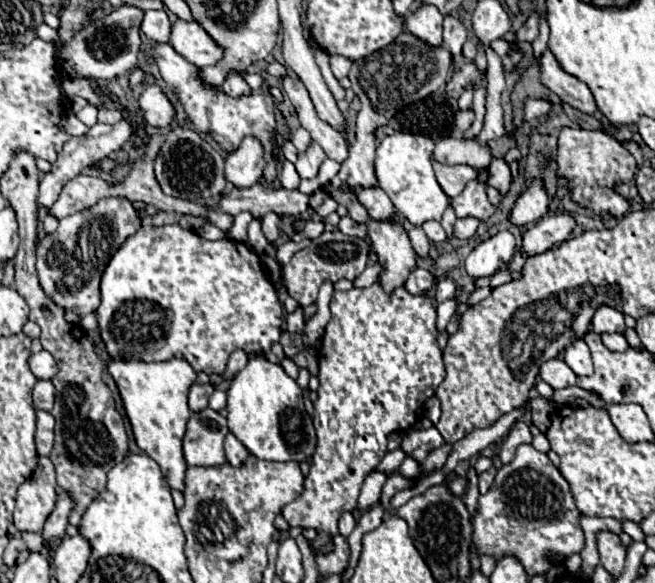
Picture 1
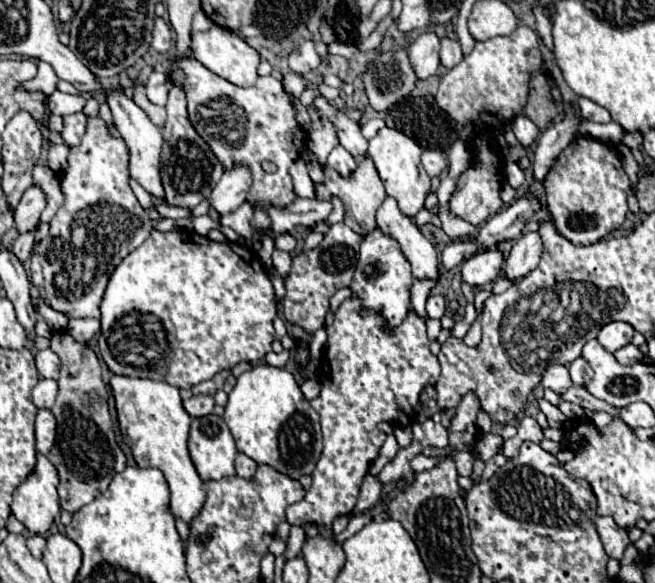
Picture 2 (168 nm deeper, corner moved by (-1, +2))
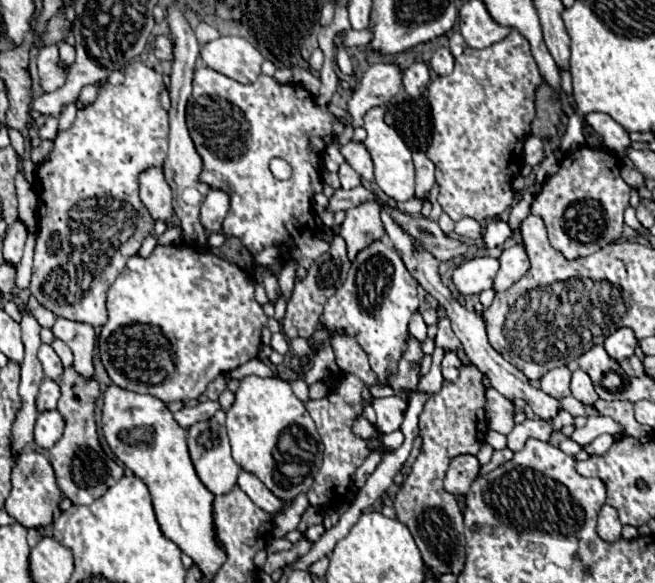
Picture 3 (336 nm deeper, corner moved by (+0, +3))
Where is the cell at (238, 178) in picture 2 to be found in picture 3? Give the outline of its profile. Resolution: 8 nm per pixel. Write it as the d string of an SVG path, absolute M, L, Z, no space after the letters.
M212 189L200 205L200 223L208 233L220 233L222 221L228 213L230 197L224 191Z

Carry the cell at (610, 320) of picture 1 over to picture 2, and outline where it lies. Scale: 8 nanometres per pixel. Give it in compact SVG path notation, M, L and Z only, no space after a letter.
M609 322L605 324L599 334L597 334L597 340L601 342L601 346L609 352L615 352L619 348L623 348L625 344L631 342L633 338L633 326L627 324L627 322Z

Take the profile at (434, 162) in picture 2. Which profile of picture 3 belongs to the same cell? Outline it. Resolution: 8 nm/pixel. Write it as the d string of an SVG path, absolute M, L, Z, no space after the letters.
M420 151L412 153L416 169L416 199L428 199L434 185L434 163Z

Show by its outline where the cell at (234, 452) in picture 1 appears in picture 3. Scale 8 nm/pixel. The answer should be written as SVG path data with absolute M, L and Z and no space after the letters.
M240 471L240 475L238 475L238 487L240 487L262 511L266 511L266 513L270 513L270 515L278 515L278 513L284 511L284 503L282 503L278 497L274 497L274 495L262 485L262 481L260 481L258 477L254 477L254 475L246 473L246 471Z

